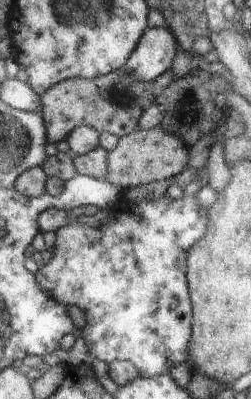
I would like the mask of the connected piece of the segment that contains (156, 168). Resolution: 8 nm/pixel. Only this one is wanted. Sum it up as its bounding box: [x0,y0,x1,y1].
[106,126,190,192]

